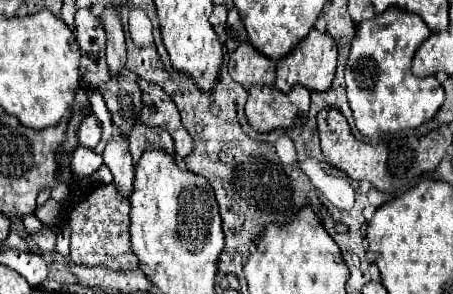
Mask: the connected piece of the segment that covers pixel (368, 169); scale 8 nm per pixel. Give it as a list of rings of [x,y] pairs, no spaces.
[[[325,107],[323,111],[319,111],[317,113],[317,129],[319,129],[319,139],[321,139],[321,151],[323,151],[323,157],[327,163],[345,171],[355,181],[369,181],[379,191],[391,189],[391,175],[387,171],[387,145],[385,143],[371,145],[371,143],[355,139],[349,129],[347,119],[337,109]]]

